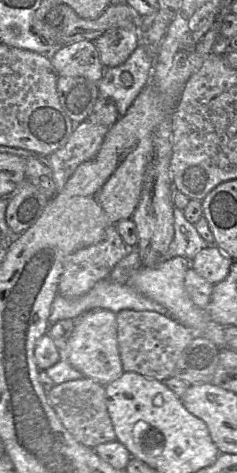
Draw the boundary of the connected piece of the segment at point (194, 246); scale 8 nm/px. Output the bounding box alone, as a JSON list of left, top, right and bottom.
[163,208,210,262]

